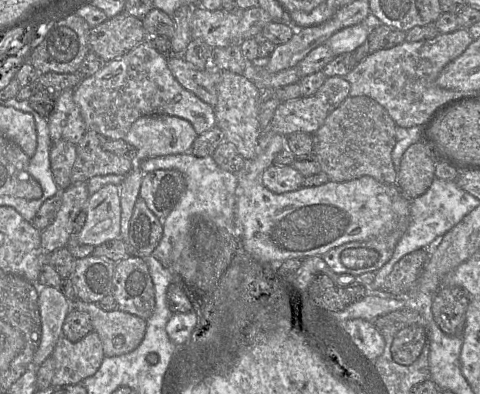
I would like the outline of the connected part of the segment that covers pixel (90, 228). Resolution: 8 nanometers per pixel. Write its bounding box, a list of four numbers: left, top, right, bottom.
[69,184,121,246]

